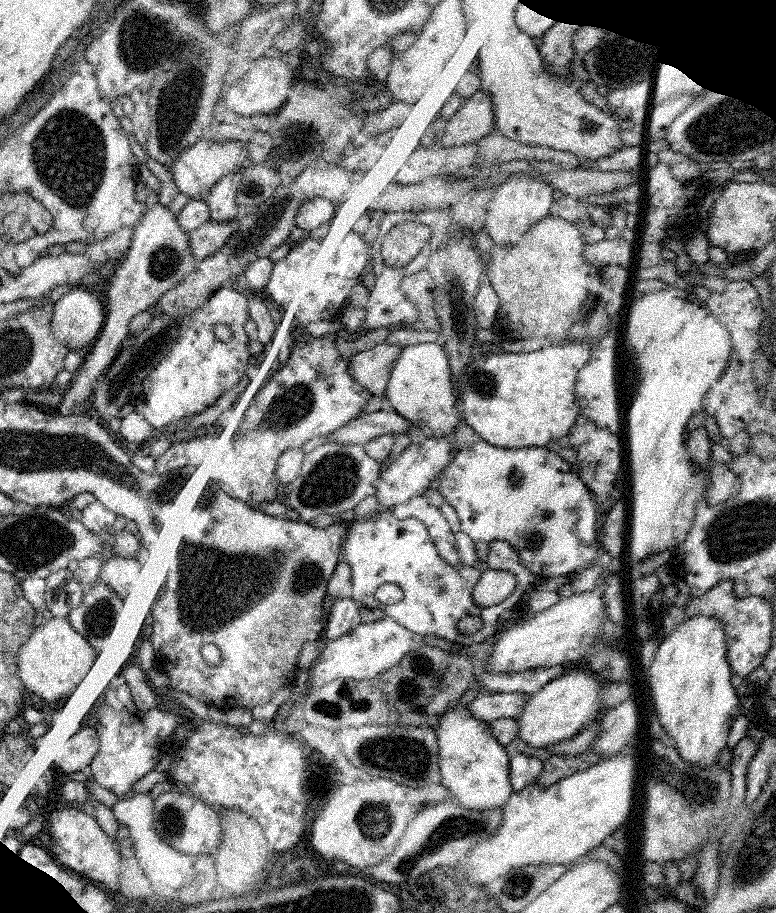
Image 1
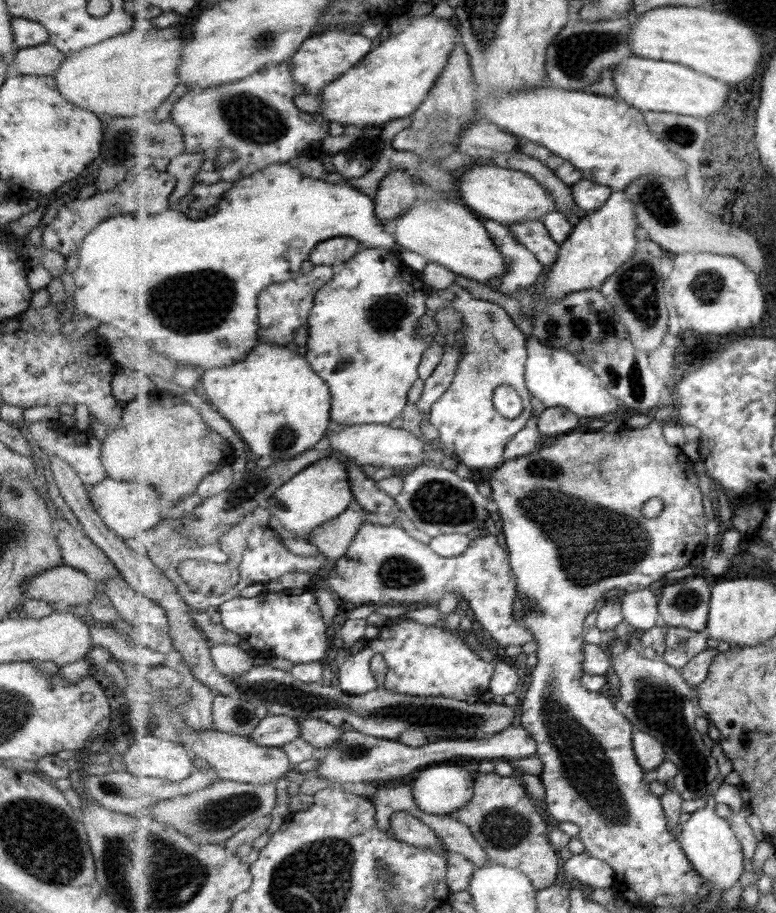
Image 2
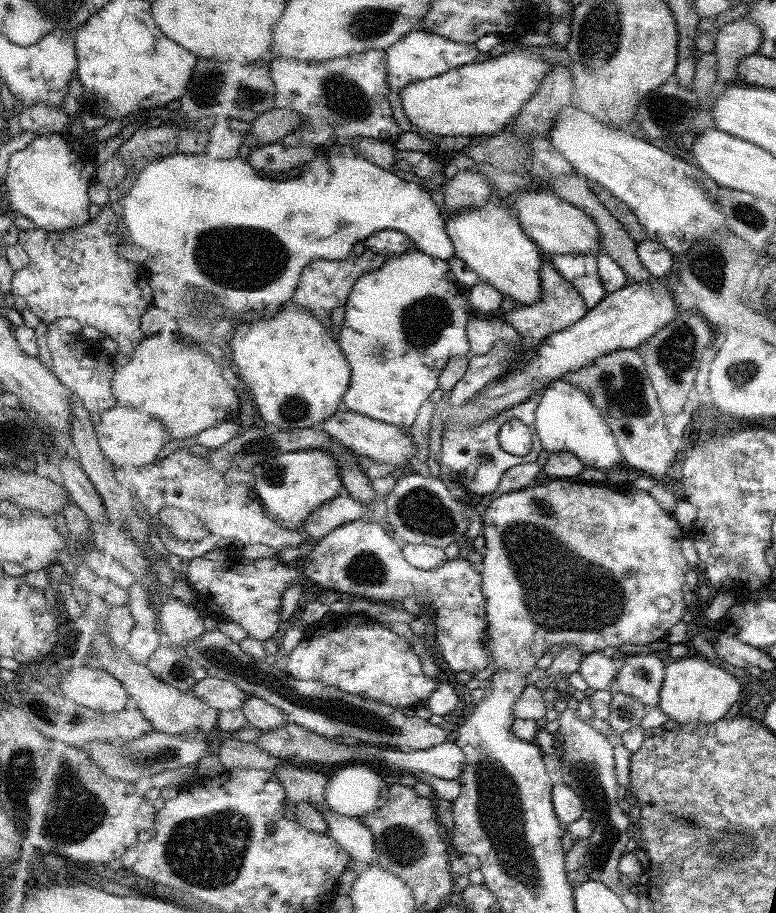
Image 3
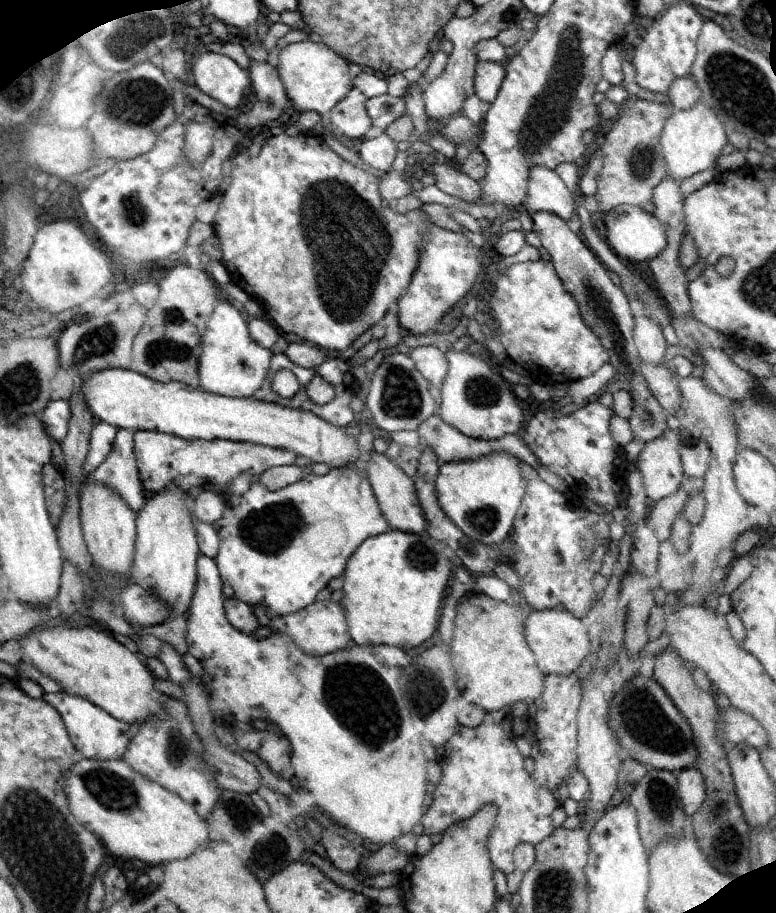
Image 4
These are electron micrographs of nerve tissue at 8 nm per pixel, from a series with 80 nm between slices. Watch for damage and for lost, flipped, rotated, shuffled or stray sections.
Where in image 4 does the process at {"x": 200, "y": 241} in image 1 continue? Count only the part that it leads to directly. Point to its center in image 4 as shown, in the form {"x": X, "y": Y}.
{"x": 651, "y": 344}

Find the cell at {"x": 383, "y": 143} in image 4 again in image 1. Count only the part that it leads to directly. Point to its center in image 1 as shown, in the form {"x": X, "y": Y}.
{"x": 123, "y": 577}

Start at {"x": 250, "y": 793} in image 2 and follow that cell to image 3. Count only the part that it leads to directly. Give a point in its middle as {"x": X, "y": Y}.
{"x": 128, "y": 761}

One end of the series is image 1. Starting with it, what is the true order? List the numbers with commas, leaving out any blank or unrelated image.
1, 2, 3, 4

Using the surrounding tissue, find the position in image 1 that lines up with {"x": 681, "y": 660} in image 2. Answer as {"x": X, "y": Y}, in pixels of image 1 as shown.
{"x": 51, "y": 585}

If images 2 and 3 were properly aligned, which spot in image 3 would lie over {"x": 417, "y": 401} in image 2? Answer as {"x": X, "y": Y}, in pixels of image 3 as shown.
{"x": 430, "y": 410}

